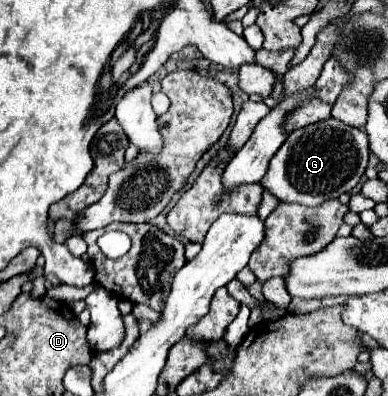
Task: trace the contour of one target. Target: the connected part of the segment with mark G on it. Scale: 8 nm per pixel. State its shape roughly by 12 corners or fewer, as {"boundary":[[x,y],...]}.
{"boundary":[[328,118],[288,134],[260,180],[318,206],[368,164],[364,130]]}

